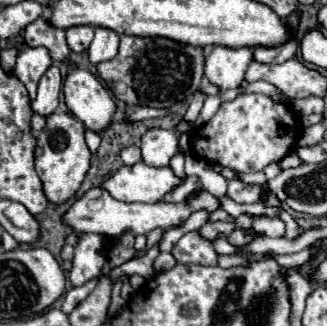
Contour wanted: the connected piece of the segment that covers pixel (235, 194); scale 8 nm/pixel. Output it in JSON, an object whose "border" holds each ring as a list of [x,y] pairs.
{"border":[[[230,181],[228,183],[228,197],[236,203],[258,203],[262,201],[262,185],[246,185],[242,181]]]}

